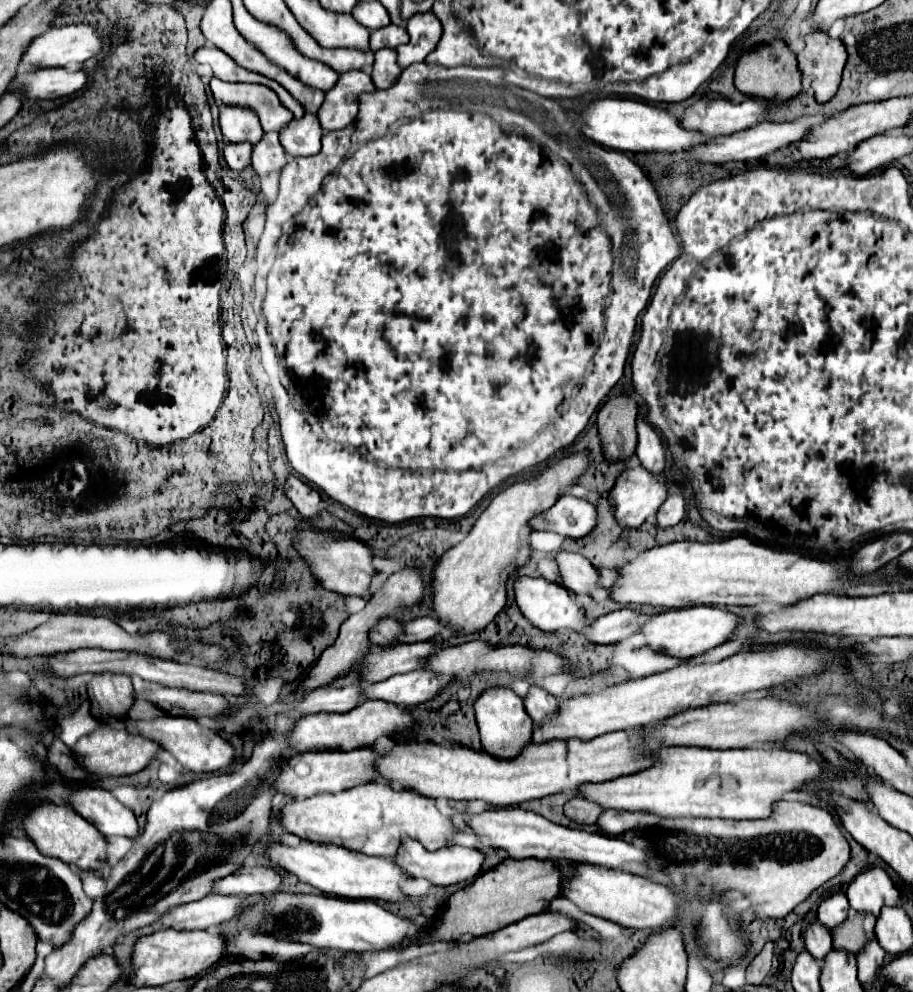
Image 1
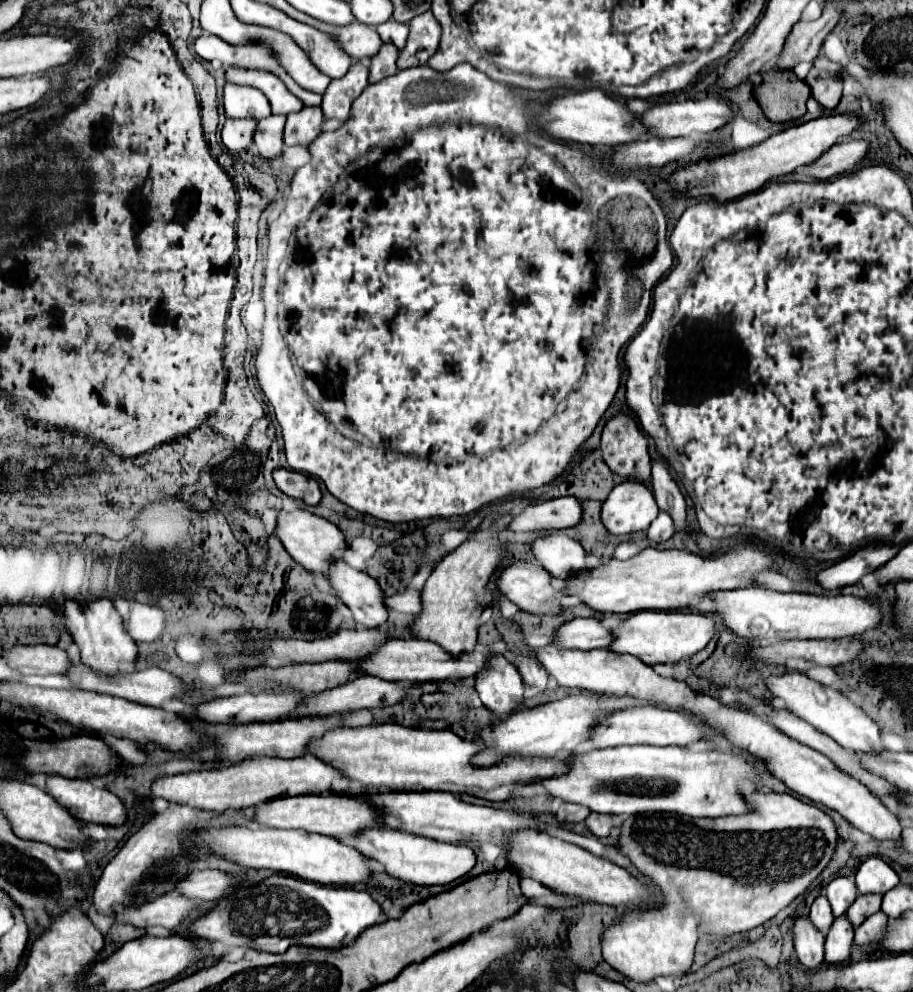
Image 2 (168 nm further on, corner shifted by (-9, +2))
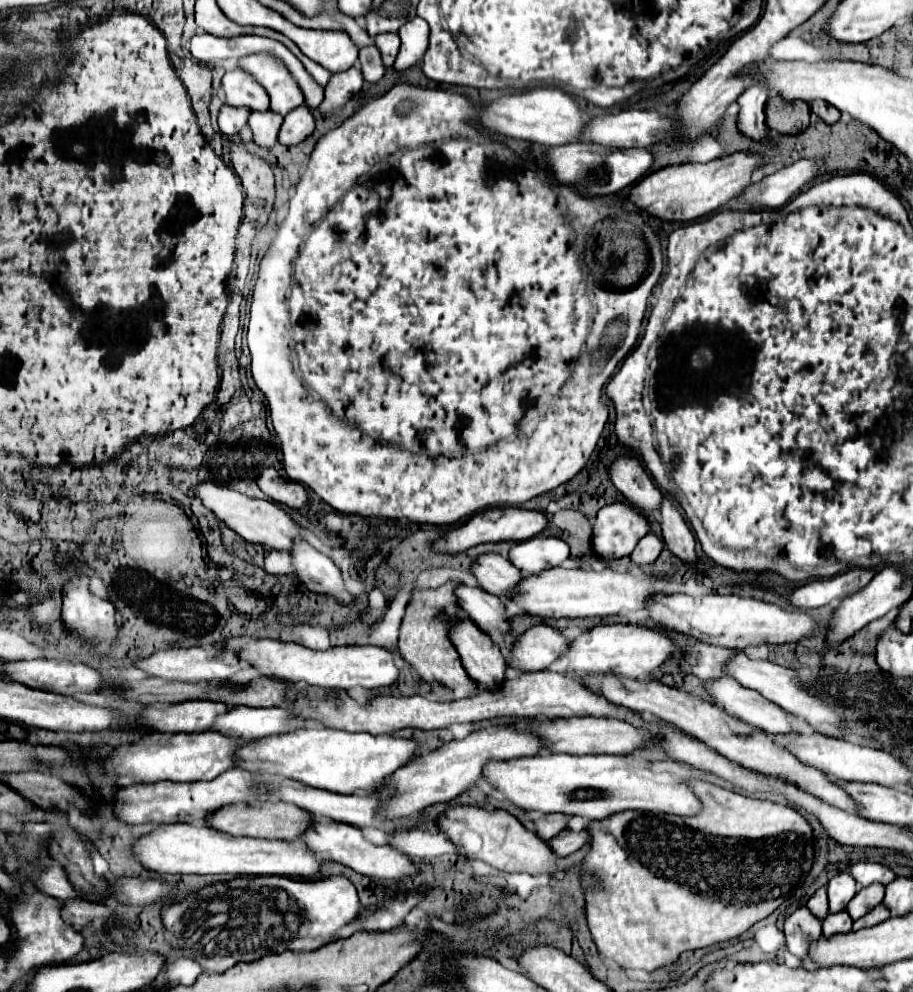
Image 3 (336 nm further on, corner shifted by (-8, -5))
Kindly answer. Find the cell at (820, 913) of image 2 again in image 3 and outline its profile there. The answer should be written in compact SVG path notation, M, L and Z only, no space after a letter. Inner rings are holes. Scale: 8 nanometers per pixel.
M819 887L811 895L811 899L807 901L807 907L811 909L811 913L815 913L815 917L825 919L825 915L829 913L829 907L827 907L827 887Z

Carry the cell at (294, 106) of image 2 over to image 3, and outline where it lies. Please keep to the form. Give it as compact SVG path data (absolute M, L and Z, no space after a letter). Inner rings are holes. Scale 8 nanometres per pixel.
M269 53L247 55L239 59L239 67L251 73L265 87L275 113L285 115L287 111L295 109L295 105L303 105L303 93L297 81L277 57L271 57Z

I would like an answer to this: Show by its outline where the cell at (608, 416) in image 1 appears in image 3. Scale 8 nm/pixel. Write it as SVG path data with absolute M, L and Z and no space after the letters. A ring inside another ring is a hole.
M619 457L611 465L611 481L625 499L645 515L657 515L663 503L663 493L653 479L643 471L635 457Z

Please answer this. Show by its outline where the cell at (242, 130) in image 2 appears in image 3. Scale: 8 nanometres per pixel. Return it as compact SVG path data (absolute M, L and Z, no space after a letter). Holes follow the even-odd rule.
M223 105L219 109L219 129L225 133L225 135L235 135L239 133L239 129L247 123L247 117L249 117L249 109L247 107L231 107L231 105Z

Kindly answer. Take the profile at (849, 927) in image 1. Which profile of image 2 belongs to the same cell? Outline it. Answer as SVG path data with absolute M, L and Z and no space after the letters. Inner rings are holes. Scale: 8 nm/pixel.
M868 894L868 896L858 896L856 902L848 908L846 916L850 920L850 924L854 928L858 928L868 916L880 912L880 904L882 904L882 898L880 894Z

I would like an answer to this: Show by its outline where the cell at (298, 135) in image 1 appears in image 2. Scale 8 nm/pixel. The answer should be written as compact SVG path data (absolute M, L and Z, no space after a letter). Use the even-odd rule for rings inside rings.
M302 108L296 114L288 114L286 128L284 128L284 142L286 146L308 146L312 144L322 128L324 114L316 108Z

